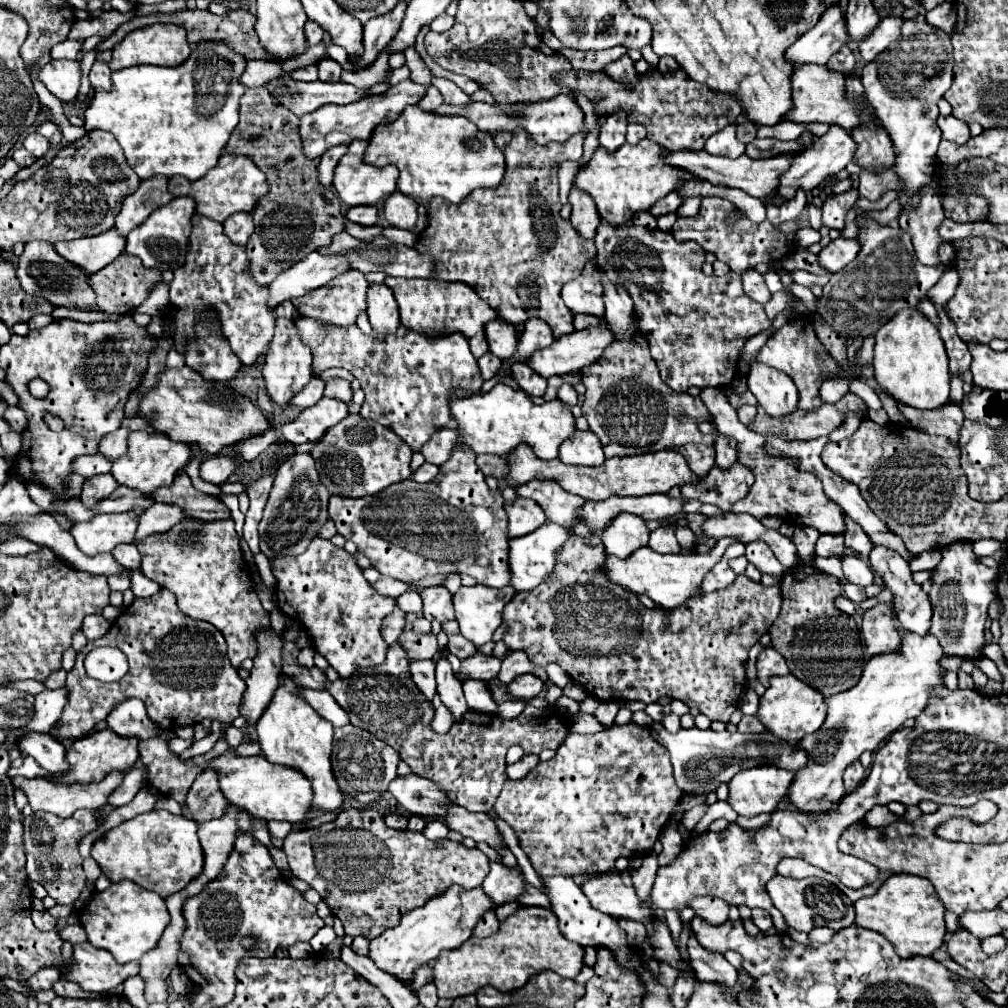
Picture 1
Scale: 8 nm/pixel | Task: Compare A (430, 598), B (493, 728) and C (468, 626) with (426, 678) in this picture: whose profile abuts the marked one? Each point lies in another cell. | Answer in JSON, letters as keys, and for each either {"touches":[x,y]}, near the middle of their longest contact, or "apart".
{"A":"apart","B":{"touches":[416,684]},"C":"apart"}

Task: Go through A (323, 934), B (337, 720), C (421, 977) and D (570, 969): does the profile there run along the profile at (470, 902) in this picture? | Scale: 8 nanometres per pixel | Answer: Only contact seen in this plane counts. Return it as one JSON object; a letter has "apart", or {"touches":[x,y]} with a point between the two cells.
{"A":"apart","B":"apart","C":{"touches":[414,976]},"D":{"touches":[453,948]}}

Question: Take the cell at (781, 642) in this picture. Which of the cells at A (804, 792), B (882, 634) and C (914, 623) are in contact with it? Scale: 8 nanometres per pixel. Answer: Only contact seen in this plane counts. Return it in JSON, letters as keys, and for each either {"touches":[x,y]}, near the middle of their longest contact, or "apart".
{"A":{"touches":[854,685]},"B":{"touches":[862,641]},"C":"apart"}

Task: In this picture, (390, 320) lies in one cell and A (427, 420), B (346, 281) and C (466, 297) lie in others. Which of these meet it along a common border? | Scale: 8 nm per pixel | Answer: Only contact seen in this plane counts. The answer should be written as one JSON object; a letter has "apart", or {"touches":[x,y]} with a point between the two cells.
{"A":{"touches":[386,334]},"B":{"touches":[366,297]},"C":{"touches":[394,299]}}

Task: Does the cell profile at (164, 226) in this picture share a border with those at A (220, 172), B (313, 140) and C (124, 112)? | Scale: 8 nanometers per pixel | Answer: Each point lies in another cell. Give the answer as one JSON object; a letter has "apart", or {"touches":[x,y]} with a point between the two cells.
{"A":{"touches":[192,198]},"B":"apart","C":"apart"}

